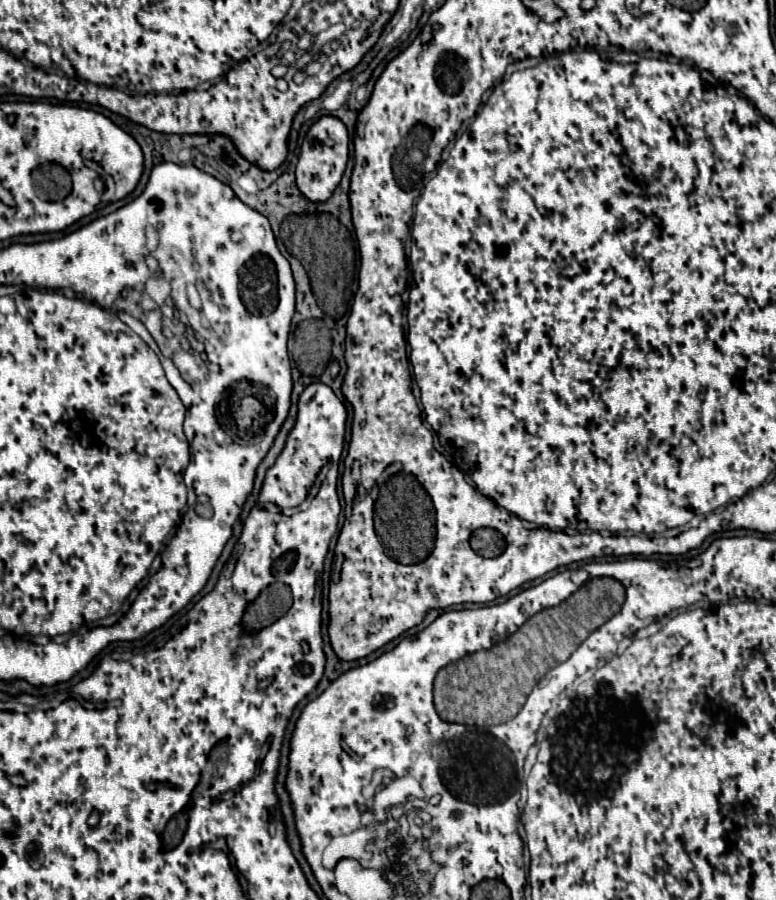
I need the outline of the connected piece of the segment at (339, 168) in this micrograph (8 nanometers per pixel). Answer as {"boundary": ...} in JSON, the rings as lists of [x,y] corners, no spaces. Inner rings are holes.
{"boundary":[[[323,116],[309,128],[307,138],[317,140],[317,144],[305,146],[301,150],[301,156],[299,156],[299,162],[295,168],[295,182],[297,182],[297,188],[301,190],[301,194],[307,200],[317,204],[317,202],[325,202],[331,198],[333,190],[337,188],[337,184],[345,172],[347,158],[349,158],[349,134],[339,118]]]}

